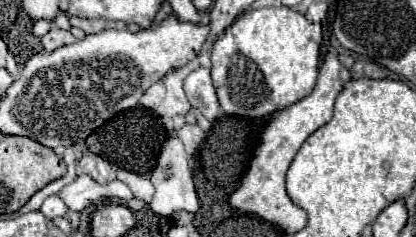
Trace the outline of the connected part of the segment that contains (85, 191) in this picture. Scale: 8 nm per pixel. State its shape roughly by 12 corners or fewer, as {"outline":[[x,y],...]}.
{"outline":[[88,174],[76,176],[58,196],[82,212],[108,198],[132,200],[132,190],[114,180],[98,184]]}

